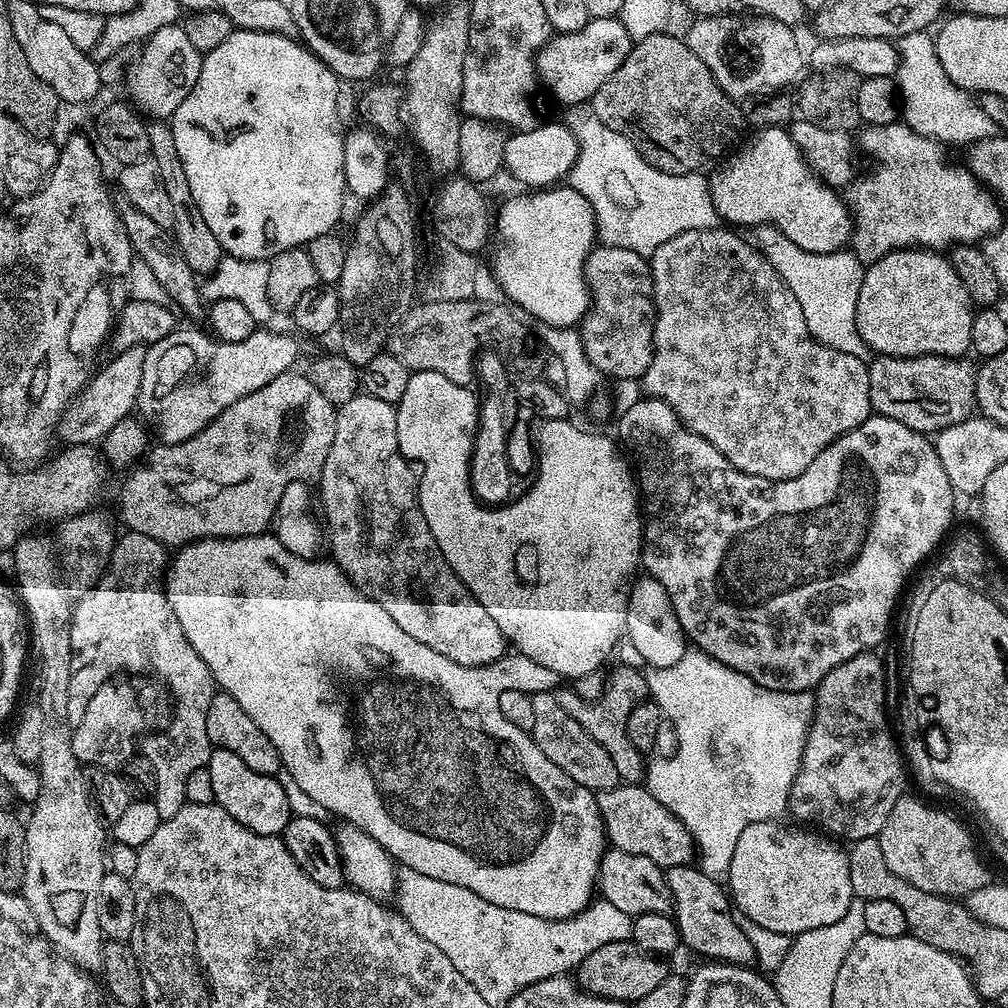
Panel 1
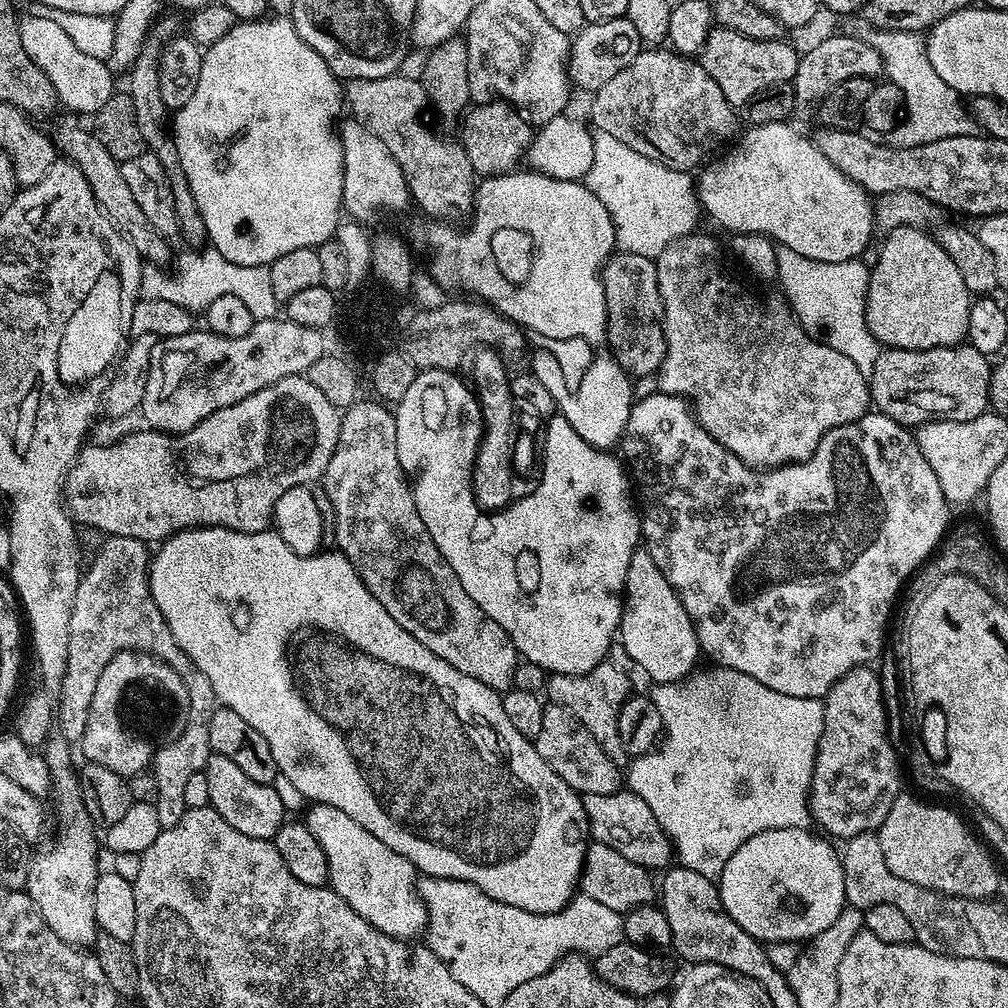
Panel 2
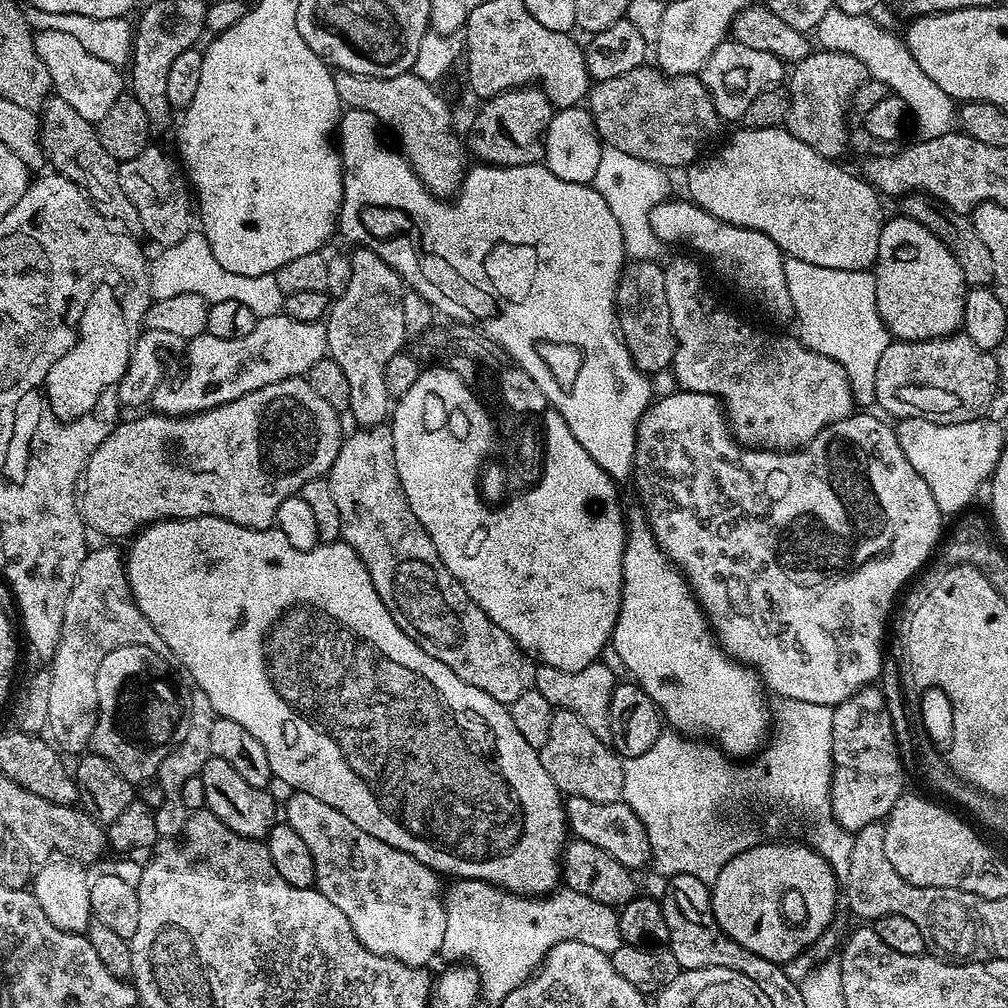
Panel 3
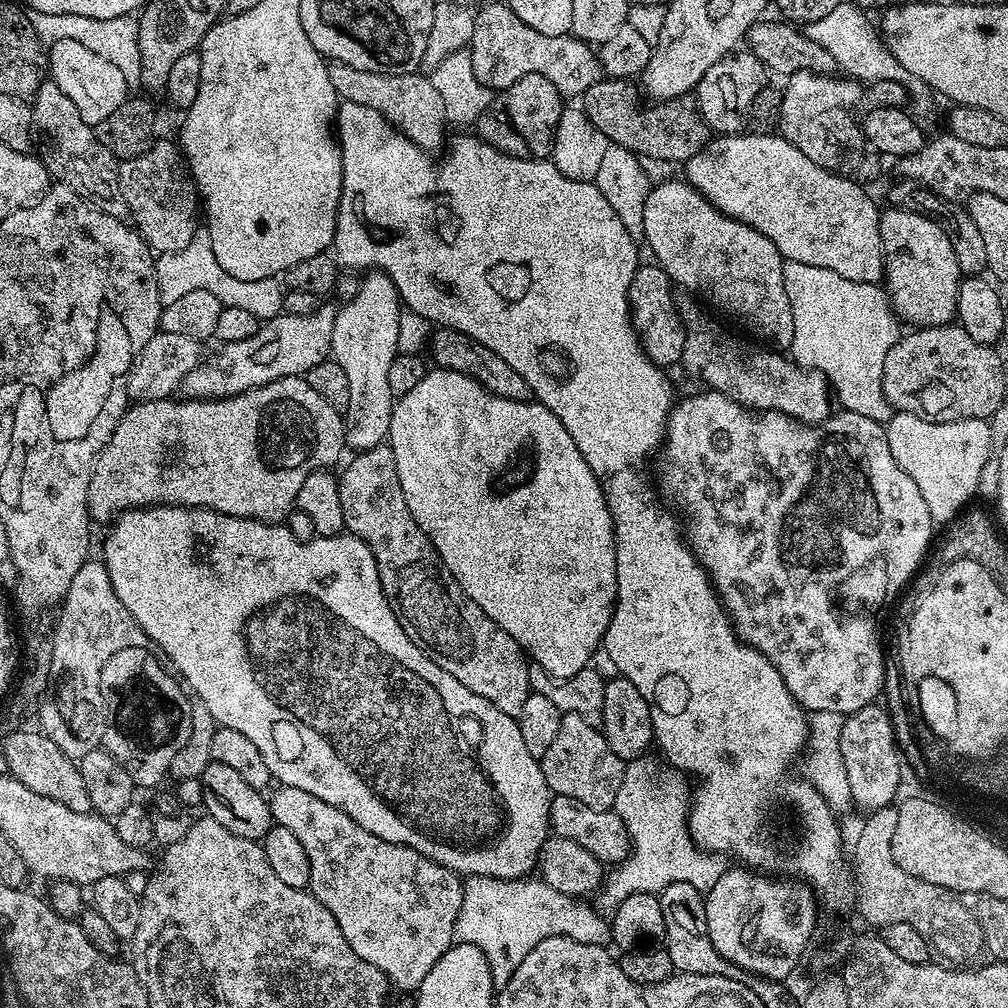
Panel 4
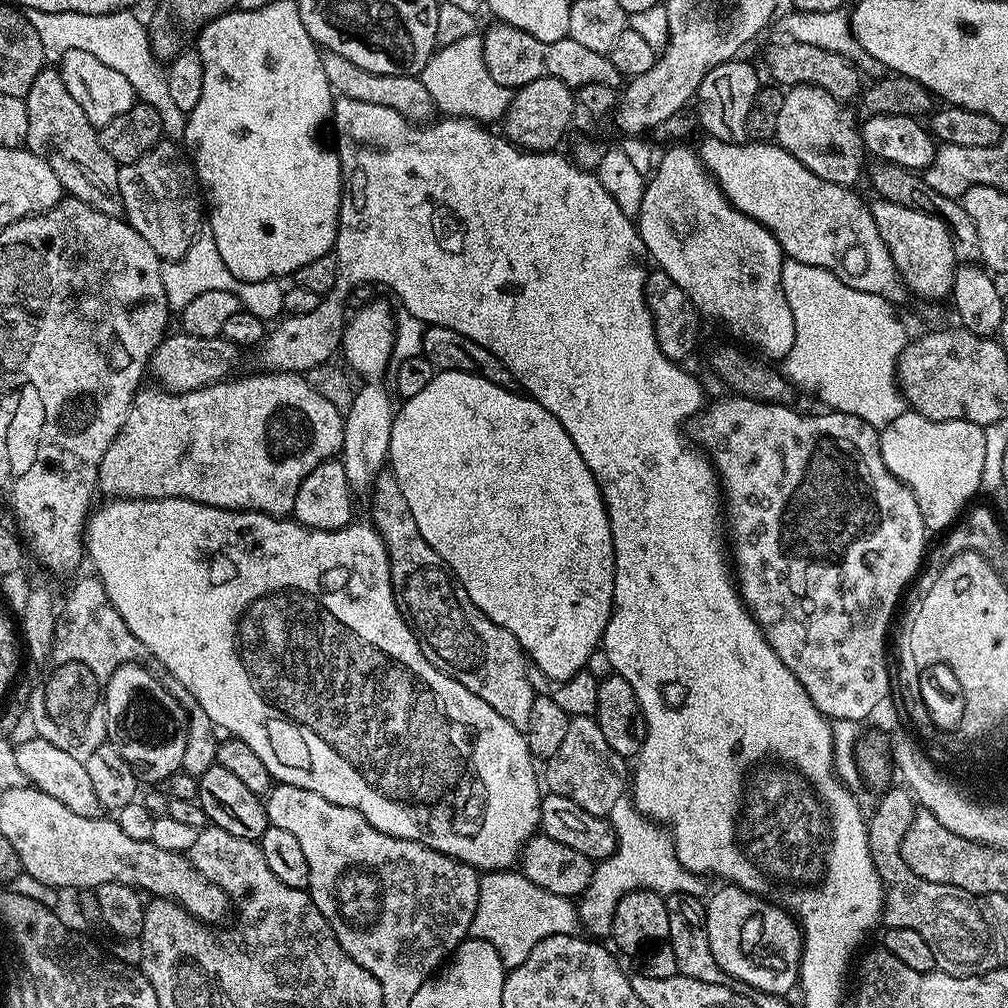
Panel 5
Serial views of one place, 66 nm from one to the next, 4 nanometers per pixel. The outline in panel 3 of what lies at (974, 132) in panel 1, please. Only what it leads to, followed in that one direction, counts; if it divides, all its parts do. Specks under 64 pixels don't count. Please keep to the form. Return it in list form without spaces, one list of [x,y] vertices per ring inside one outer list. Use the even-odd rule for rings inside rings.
[[[835,6],[822,18],[820,25],[814,29],[814,40],[821,49],[830,52],[845,52],[858,62],[864,64],[865,73],[871,79],[882,82],[887,86],[889,93],[898,95],[902,102],[906,102],[910,113],[911,123],[916,123],[916,136],[921,140],[938,138],[942,134],[953,131],[958,124],[958,104],[951,96],[942,90],[935,82],[923,72],[922,66],[914,62],[914,54],[909,50],[899,35],[879,28],[872,21],[871,15],[859,16],[846,14]]]

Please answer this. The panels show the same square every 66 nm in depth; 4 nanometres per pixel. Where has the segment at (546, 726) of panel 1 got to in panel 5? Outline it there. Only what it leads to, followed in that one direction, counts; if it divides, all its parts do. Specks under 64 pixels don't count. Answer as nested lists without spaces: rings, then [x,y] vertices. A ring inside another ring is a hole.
[[[574,716],[566,726],[562,746],[558,746],[558,750],[554,750],[552,757],[543,765],[542,780],[551,795],[570,798],[570,802],[578,802],[582,810],[607,817],[614,810],[614,802],[618,802],[618,798],[626,792],[630,768],[624,764],[627,764],[625,757],[607,744],[593,717]]]

